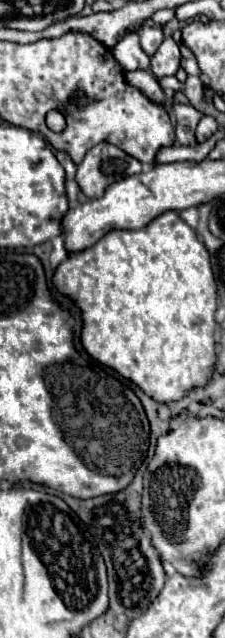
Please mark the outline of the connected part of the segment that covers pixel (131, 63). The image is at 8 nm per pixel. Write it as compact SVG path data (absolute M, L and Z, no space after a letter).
M135 32L123 36L123 40L115 44L113 56L123 70L149 70L149 56L141 50Z

